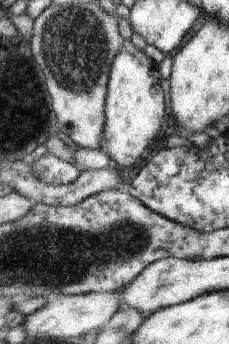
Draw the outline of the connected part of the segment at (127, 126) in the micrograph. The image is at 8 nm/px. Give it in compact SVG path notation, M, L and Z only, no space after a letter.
M126 39L121 52L114 58L112 72L108 77L108 99L105 101L105 113L108 120L105 122L105 135L100 150L112 160L112 165L120 171L128 171L132 164L140 158L140 154L150 146L150 140L158 136L158 132L160 132L158 124L162 122L162 116L166 114L166 110L164 110L166 96L164 96L164 92L160 92L160 74L156 72L156 64L152 62L151 57L148 58L142 50L134 46L130 39Z

